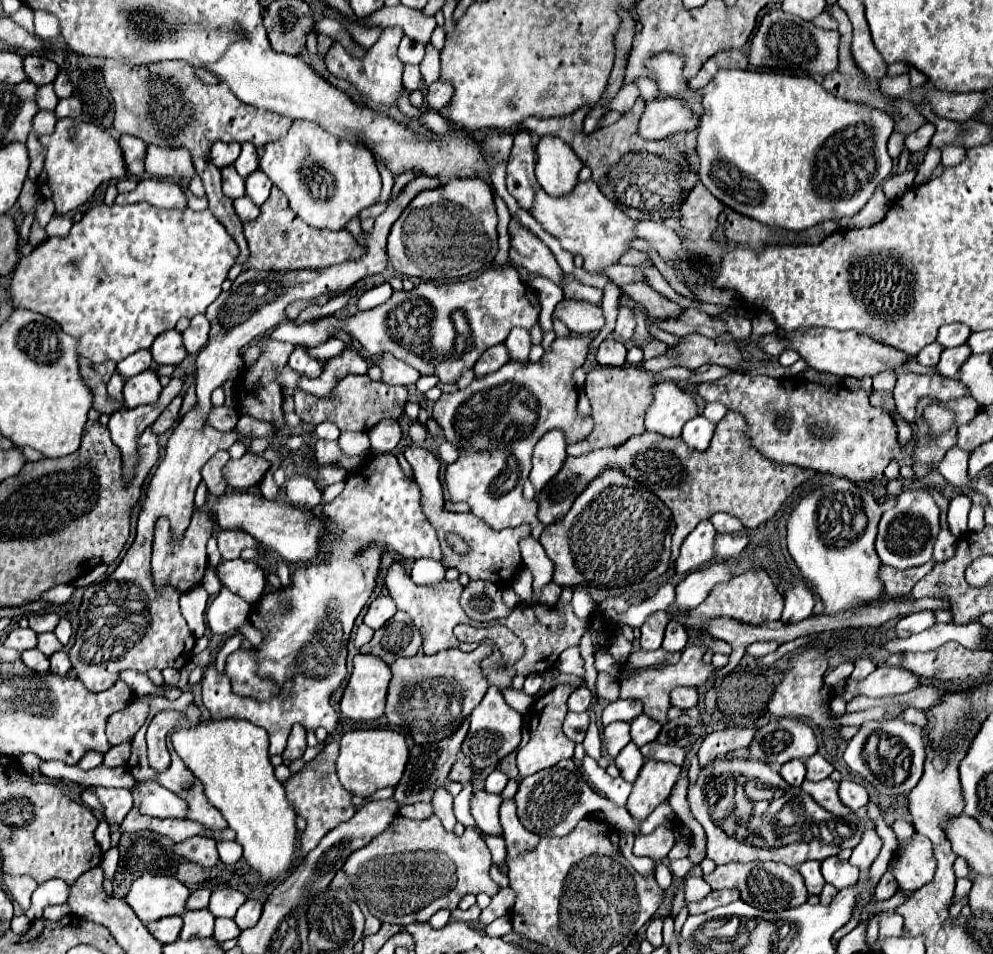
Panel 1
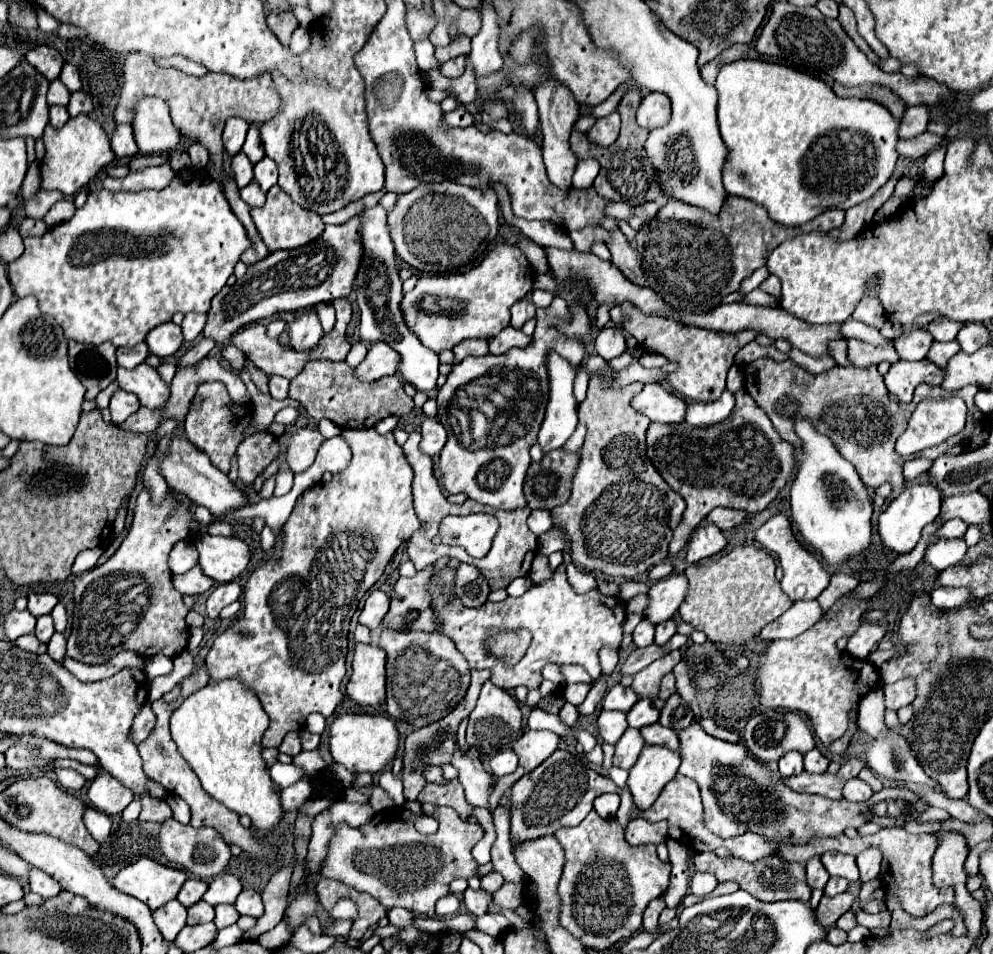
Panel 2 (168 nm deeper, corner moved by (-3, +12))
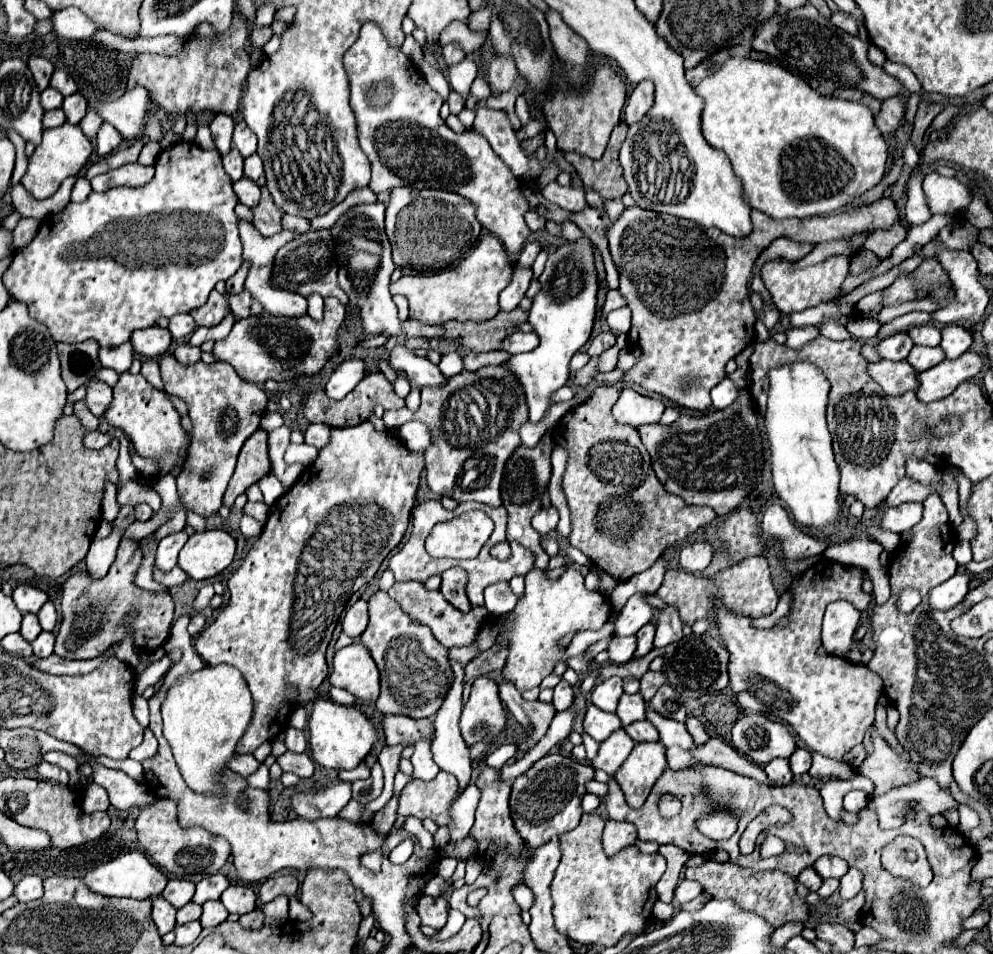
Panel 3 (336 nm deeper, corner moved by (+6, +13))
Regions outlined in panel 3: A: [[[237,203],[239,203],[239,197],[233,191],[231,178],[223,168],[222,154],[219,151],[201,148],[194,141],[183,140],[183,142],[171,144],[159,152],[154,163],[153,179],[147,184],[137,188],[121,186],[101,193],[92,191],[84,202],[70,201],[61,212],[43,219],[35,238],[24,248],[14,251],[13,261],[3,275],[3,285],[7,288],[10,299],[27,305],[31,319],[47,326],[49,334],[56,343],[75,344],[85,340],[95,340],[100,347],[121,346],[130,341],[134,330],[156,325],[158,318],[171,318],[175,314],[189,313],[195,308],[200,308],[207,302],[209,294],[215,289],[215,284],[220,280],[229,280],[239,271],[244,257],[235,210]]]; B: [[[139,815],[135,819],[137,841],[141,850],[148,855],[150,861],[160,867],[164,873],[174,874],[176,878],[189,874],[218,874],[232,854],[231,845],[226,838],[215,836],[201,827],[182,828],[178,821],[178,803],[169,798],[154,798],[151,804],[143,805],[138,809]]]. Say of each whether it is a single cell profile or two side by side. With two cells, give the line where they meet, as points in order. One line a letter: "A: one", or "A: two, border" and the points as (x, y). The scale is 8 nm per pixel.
A: one
B: one

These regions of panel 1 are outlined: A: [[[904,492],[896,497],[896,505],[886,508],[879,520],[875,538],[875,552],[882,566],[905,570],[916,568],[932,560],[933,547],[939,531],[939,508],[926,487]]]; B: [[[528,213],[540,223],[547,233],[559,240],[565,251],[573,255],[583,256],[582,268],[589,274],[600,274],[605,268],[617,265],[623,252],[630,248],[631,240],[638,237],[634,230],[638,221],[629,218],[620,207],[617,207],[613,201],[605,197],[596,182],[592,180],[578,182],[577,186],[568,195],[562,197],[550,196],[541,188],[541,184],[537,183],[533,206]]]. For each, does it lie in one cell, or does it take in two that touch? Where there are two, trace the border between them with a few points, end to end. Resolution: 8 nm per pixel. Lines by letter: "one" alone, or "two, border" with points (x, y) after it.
A: one
B: one

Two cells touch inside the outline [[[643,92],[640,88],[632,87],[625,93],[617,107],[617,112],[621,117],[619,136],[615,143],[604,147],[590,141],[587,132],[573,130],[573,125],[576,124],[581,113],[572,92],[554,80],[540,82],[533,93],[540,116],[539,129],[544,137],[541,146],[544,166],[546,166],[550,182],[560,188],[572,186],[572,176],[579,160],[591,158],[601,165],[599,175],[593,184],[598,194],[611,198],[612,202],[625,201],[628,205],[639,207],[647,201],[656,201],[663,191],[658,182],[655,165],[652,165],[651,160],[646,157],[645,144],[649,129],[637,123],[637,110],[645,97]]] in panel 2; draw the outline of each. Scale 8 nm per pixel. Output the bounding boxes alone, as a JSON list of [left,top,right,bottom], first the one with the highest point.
[[533,80,581,188],[570,87,663,207]]

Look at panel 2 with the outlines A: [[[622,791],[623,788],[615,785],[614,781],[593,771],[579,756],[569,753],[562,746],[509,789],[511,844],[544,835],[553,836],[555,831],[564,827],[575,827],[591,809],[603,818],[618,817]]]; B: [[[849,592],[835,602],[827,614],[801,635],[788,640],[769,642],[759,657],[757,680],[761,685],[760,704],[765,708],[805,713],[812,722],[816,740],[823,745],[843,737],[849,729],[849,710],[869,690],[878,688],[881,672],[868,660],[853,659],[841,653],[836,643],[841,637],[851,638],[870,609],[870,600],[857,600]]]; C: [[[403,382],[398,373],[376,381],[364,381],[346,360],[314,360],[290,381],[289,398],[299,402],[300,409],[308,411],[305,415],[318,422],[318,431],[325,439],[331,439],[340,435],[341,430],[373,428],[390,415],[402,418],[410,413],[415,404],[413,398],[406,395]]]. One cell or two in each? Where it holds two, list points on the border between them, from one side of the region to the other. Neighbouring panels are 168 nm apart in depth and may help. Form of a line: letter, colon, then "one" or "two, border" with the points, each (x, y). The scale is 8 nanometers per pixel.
A: two, border (618, 796), (615, 793), (602, 793), (592, 802), (593, 808)
B: one
C: two, border (319, 422), (323, 417), (329, 418), (341, 429)

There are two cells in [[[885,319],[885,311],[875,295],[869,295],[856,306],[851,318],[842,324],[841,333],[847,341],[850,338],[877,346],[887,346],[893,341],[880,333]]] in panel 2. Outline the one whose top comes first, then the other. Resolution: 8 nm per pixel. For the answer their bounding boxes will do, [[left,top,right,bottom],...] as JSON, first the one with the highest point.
[[851,295,885,330],[841,318,893,346]]

